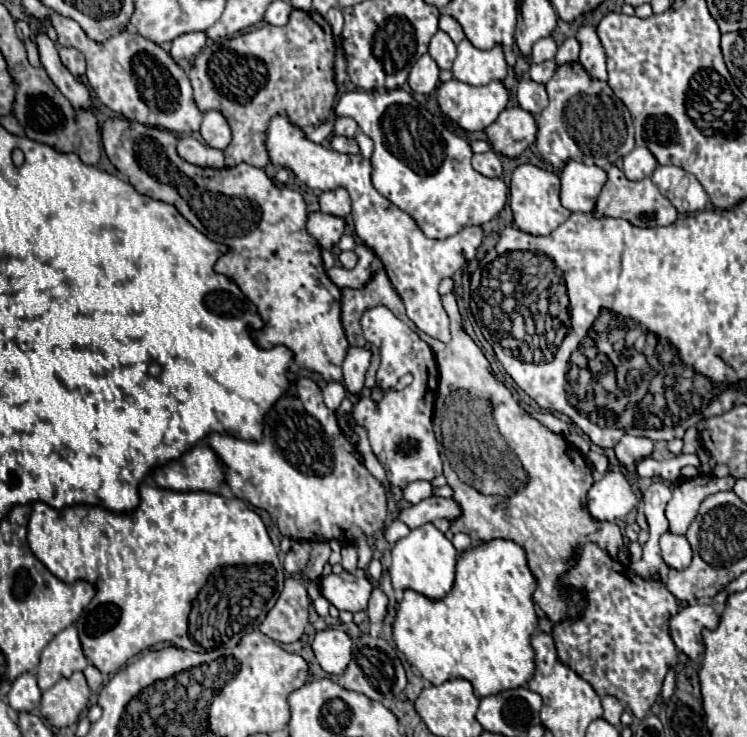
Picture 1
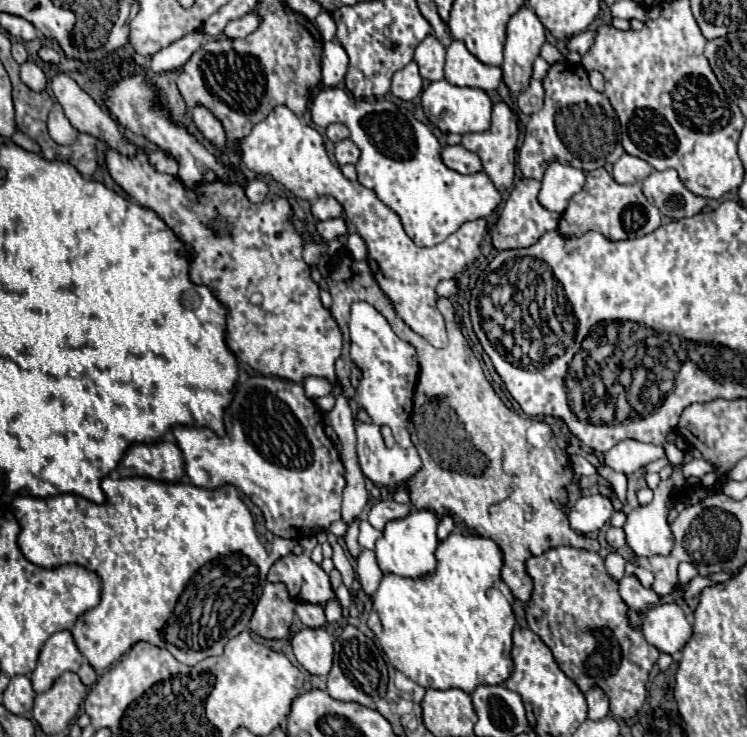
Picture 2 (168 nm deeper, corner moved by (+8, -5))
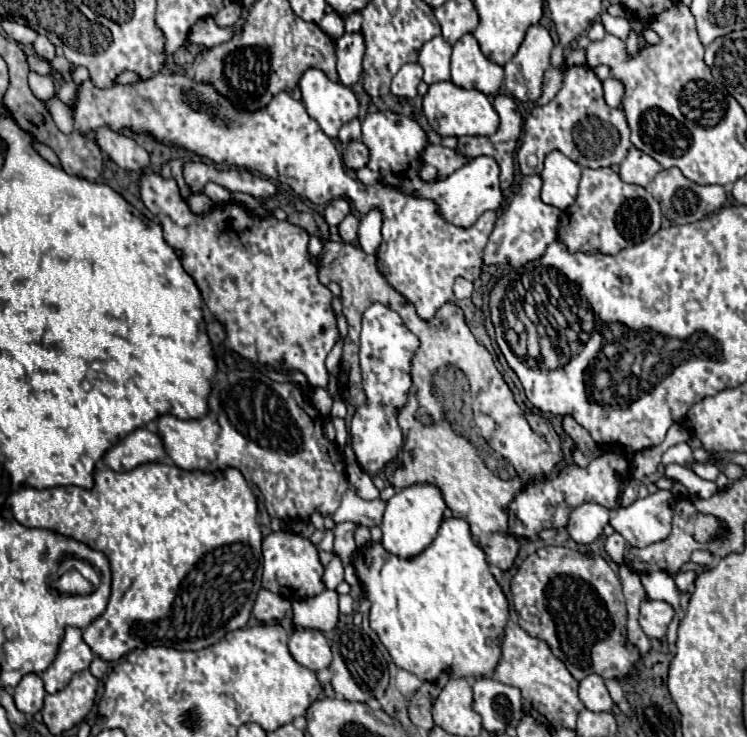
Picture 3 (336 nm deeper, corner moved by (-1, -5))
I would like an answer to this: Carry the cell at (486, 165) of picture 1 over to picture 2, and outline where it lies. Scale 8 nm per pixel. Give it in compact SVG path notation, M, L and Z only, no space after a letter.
M444 146L442 162L446 162L446 166L450 166L452 170L456 170L460 174L474 174L474 172L482 170L480 158L462 146Z

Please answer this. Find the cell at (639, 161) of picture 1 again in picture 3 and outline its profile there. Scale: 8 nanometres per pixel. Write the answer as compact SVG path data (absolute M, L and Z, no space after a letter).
M631 148L627 158L619 166L619 176L623 182L647 186L657 176L659 170L661 170L659 162L655 162L651 156L643 154L641 150Z

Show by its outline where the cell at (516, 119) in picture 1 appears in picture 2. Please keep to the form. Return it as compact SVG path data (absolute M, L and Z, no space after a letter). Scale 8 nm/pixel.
M498 102L492 106L492 126L486 132L480 134L464 134L462 136L462 146L474 154L480 156L484 172L490 176L498 192L504 192L512 186L514 180L514 170L516 170L516 142L518 142L518 122L512 110L504 104Z

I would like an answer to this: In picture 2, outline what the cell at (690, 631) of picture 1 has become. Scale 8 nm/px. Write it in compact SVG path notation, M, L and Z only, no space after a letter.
M670 602L670 604L660 604L656 608L650 608L644 614L642 634L660 652L676 654L688 642L692 628L682 608Z

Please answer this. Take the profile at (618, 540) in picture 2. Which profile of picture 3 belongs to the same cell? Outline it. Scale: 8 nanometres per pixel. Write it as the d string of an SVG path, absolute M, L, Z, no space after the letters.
M613 532L605 542L605 550L617 564L621 564L625 558L625 538L619 532Z

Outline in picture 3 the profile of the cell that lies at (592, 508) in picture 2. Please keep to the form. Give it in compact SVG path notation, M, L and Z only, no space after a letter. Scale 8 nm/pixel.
M585 502L583 506L571 512L567 530L575 542L591 544L597 536L603 534L603 528L609 524L609 518L611 518L611 510L599 504Z

